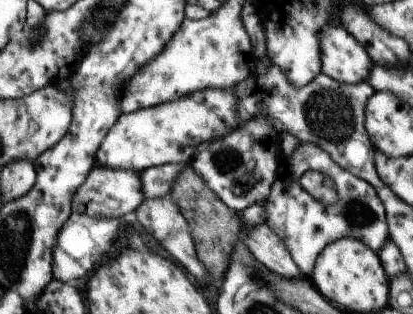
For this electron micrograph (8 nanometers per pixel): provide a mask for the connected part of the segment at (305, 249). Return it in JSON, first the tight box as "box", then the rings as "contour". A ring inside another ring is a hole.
{"box":[264,143,389,277],"contour":[[[299,143],[290,155],[285,157],[280,155],[274,181],[264,200],[264,211],[266,211],[264,223],[284,244],[302,277],[310,275],[320,251],[336,239],[352,237],[362,241],[376,253],[389,240],[383,205],[372,186],[368,185],[366,180],[336,165],[330,155],[314,143]],[[305,171],[324,173],[327,179],[334,183],[336,201],[332,205],[322,205],[314,201],[300,187],[299,179]]]}

